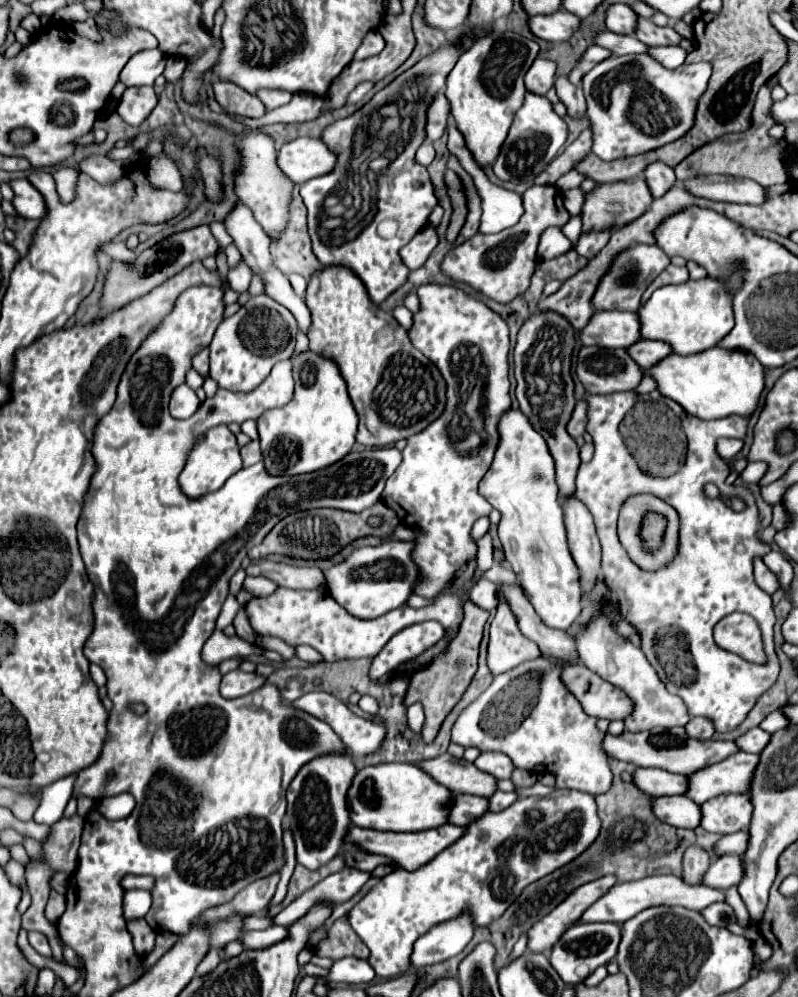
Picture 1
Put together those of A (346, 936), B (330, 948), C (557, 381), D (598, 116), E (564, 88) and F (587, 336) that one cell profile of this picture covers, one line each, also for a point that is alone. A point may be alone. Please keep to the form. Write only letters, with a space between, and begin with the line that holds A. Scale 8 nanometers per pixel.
A B
C
D
E
F

